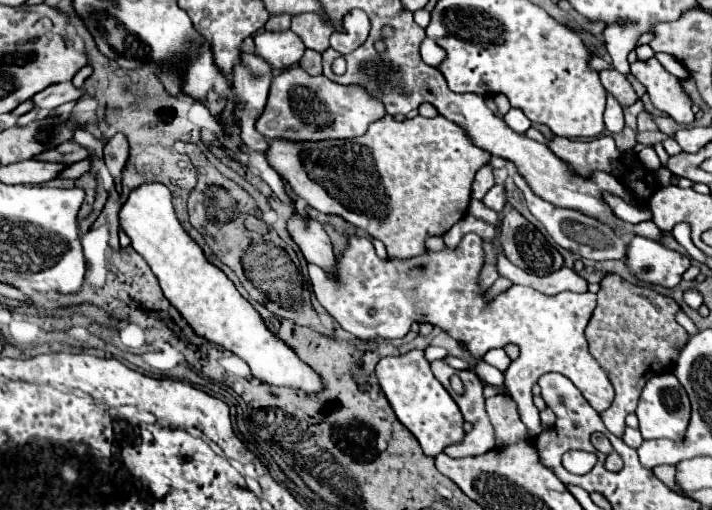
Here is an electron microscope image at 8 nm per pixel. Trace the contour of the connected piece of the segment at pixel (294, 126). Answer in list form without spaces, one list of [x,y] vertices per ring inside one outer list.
[[[291,66],[273,78],[265,110],[255,126],[269,142],[277,138],[289,142],[347,140],[365,134],[369,124],[383,116],[385,108],[381,102],[365,94],[361,86],[337,86],[323,74],[309,76],[303,68]]]

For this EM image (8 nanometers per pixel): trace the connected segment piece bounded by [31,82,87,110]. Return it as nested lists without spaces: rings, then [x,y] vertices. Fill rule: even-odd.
[[[61,82],[61,84],[53,84],[41,90],[41,94],[35,94],[31,100],[35,102],[35,108],[39,110],[45,110],[45,108],[53,110],[69,100],[79,100],[85,94],[87,94],[85,88],[75,88],[73,82]]]

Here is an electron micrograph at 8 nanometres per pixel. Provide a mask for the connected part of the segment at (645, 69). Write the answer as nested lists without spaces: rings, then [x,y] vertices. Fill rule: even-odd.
[[[651,58],[649,62],[633,62],[631,74],[645,86],[653,106],[659,112],[671,116],[679,124],[693,122],[689,94],[683,90],[679,78],[669,74],[657,58]]]

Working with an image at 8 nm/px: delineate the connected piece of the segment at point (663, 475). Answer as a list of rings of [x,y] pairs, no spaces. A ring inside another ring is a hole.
[[[657,466],[653,469],[653,473],[667,488],[681,493],[681,489],[677,485],[677,480],[675,480],[675,466]]]

